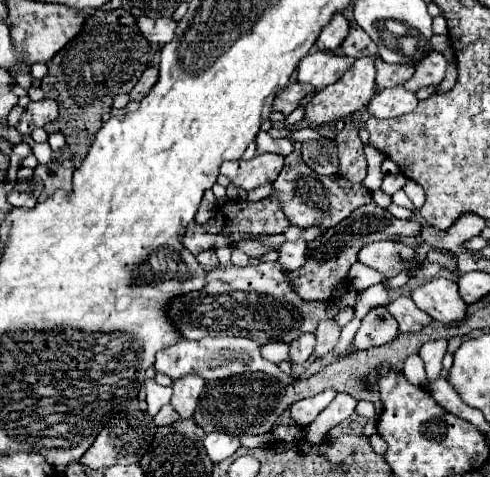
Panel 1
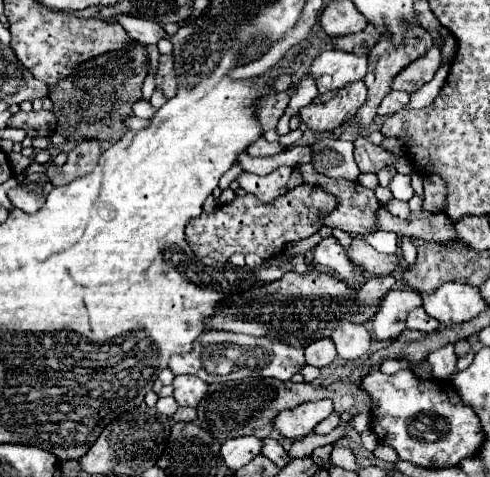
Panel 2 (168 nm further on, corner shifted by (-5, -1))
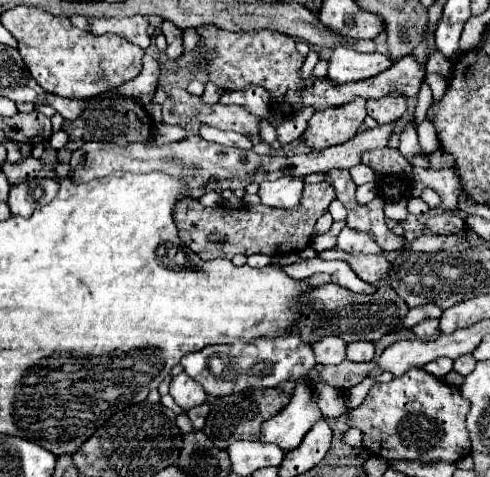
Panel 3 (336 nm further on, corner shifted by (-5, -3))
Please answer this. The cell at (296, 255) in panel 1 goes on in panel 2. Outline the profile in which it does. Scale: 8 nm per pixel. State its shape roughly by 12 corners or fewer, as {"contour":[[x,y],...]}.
{"contour":[[323,238],[311,262],[333,270],[349,288],[359,288],[353,265],[337,238]]}

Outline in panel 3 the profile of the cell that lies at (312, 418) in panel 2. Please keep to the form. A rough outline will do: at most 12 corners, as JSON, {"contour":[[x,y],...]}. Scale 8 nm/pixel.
{"contour":[[308,386],[261,426],[261,442],[295,450],[323,418]]}

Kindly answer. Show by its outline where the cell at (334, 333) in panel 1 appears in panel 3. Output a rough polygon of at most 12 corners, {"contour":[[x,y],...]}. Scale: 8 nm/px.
{"contour":[[351,342],[347,358],[369,362],[375,356],[371,342]]}

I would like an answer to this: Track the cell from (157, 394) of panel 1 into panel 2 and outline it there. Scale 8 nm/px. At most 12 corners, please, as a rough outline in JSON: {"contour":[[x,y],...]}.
{"contour":[[173,396],[159,398],[157,410],[163,416],[173,416],[177,402]]}

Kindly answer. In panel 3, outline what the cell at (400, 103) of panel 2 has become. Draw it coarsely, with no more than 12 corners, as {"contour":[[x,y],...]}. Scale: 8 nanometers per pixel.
{"contour":[[405,96],[367,100],[367,114],[379,124],[403,118]]}

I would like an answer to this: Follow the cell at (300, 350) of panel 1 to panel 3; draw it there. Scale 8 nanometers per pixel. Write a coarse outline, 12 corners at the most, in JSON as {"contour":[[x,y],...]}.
{"contour":[[321,338],[313,344],[319,364],[345,360],[347,344],[341,338]]}

